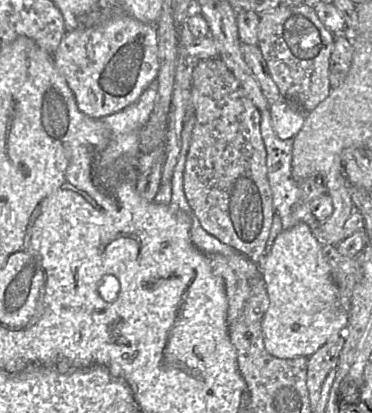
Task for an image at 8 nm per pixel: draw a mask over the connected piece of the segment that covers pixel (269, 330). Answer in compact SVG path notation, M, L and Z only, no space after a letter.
M299 222L282 230L259 266L269 299L262 320L264 345L269 354L281 359L310 357L345 332L349 306L345 305L322 245L307 223Z

